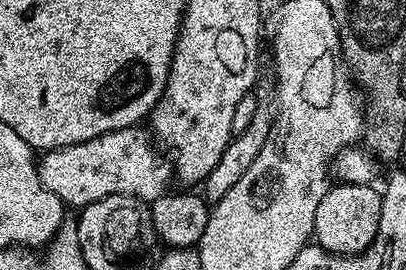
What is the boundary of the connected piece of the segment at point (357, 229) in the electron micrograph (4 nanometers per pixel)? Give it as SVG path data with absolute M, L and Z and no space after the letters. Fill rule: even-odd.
M339 182L332 185L331 189L321 196L321 204L317 204L317 220L315 221L314 241L321 248L325 248L331 254L362 254L373 244L377 236L377 224L381 220L381 200L382 193L378 189L374 190L374 185L349 184Z

